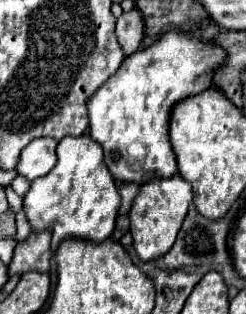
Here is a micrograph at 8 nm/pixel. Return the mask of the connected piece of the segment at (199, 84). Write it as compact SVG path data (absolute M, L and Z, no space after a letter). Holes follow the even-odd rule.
M169 29L167 33L163 33L151 47L135 51L133 55L125 57L125 61L117 69L117 73L113 77L109 77L87 103L91 139L95 139L103 147L105 163L117 181L147 183L153 177L177 175L177 159L175 159L173 147L169 143L171 111L185 97L191 97L191 95L197 95L197 93L209 89L213 83L213 75L223 65L225 57L227 57L227 51L221 45L215 45L213 41L209 43L209 41L201 41L201 39L183 35L175 29ZM135 145L141 145L143 153L133 155L131 149Z

